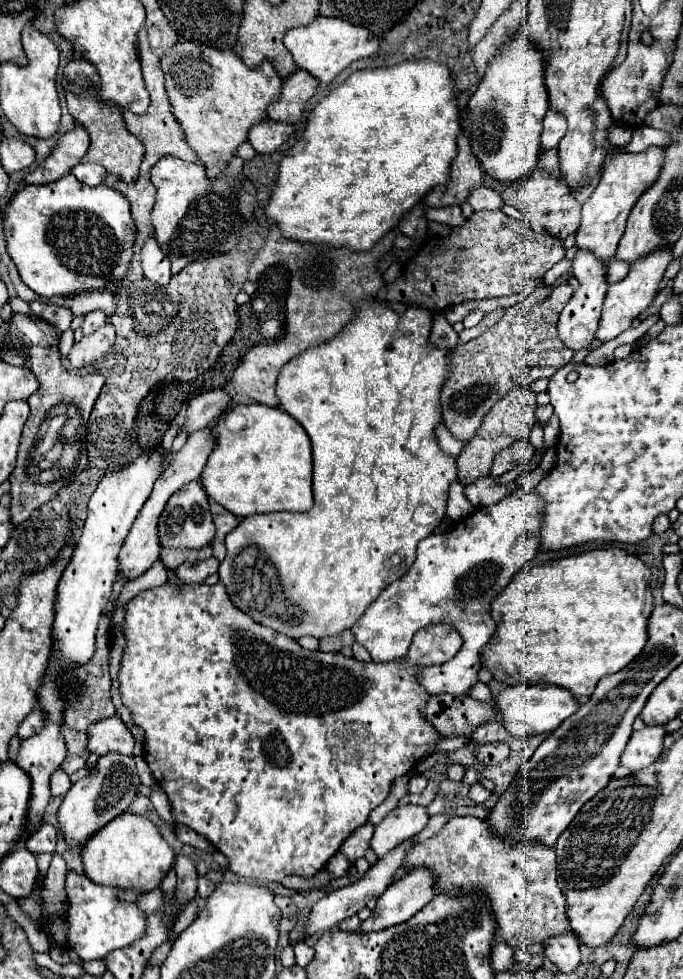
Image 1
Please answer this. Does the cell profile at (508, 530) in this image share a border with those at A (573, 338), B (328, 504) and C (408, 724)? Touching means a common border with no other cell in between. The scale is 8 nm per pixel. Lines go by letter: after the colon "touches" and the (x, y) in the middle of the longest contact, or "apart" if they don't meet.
A: apart
B: touches (392, 581)
C: touches (430, 665)

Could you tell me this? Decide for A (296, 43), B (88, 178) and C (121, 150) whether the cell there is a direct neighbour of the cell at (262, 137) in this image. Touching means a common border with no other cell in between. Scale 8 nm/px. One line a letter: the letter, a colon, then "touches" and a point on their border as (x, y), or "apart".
A: apart
B: apart
C: apart

